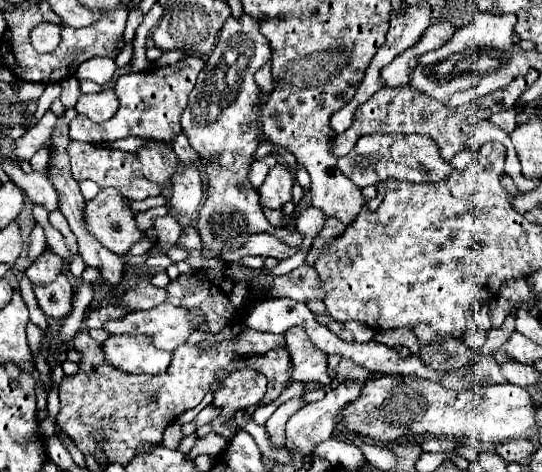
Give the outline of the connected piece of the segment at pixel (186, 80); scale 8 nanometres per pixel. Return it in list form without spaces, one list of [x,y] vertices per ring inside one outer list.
[[[184,57],[170,69],[148,69],[139,73],[120,75],[114,91],[120,99],[116,115],[104,125],[88,125],[88,121],[70,121],[70,139],[78,141],[116,141],[126,137],[152,137],[172,141],[180,129],[180,115],[188,105],[188,95],[204,67],[200,57]]]

